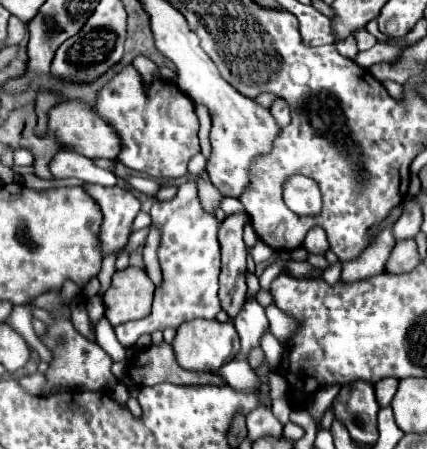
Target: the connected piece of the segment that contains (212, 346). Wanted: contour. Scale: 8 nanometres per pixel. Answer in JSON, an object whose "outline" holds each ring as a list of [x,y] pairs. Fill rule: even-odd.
{"outline":[[[189,320],[177,328],[177,334],[173,340],[173,352],[181,368],[215,374],[223,364],[233,360],[235,354],[239,352],[239,336],[231,322],[221,324],[217,320]]]}

